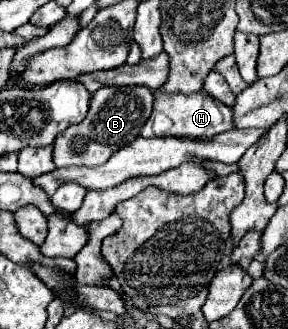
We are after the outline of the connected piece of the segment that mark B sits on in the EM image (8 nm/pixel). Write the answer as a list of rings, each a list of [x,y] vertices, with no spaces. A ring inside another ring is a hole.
[[[129,85],[129,87],[105,87],[93,93],[93,103],[89,107],[89,115],[79,123],[65,129],[55,139],[53,161],[57,167],[85,165],[97,167],[103,165],[115,151],[125,147],[129,141],[139,137],[141,127],[149,119],[153,111],[153,89],[145,85]]]

